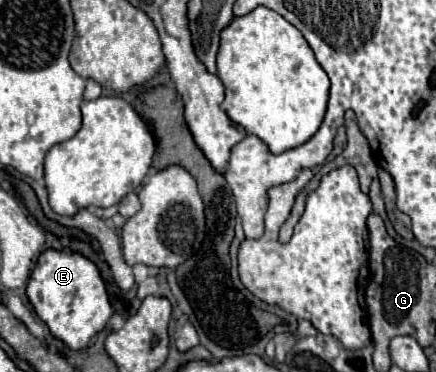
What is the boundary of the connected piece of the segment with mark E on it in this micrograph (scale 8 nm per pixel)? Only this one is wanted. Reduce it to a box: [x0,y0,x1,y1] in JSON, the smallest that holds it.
[27,250,113,350]

